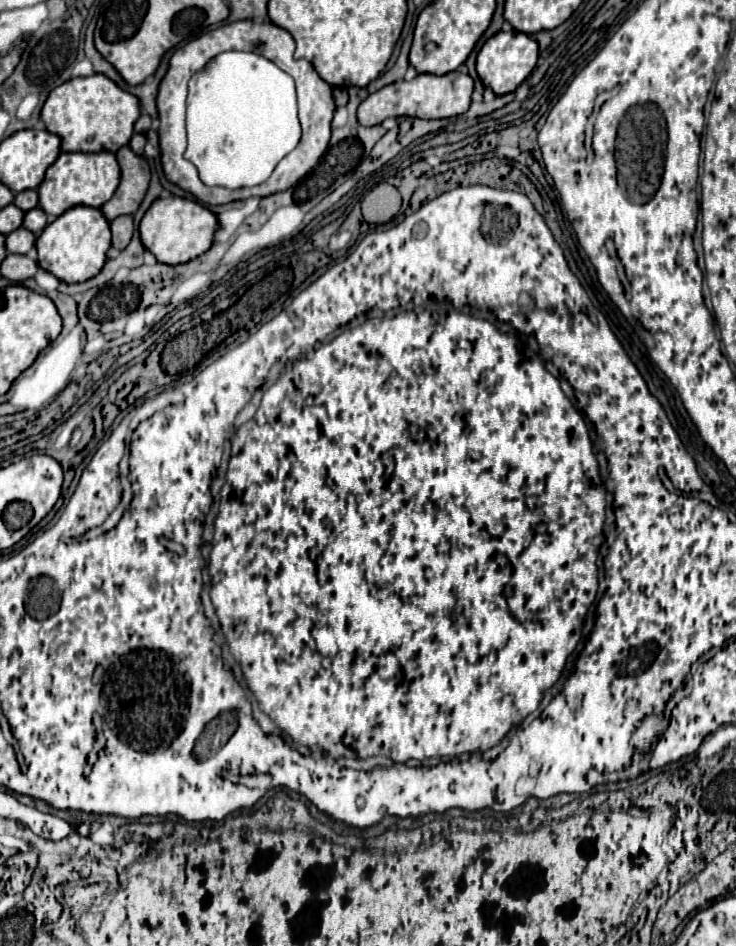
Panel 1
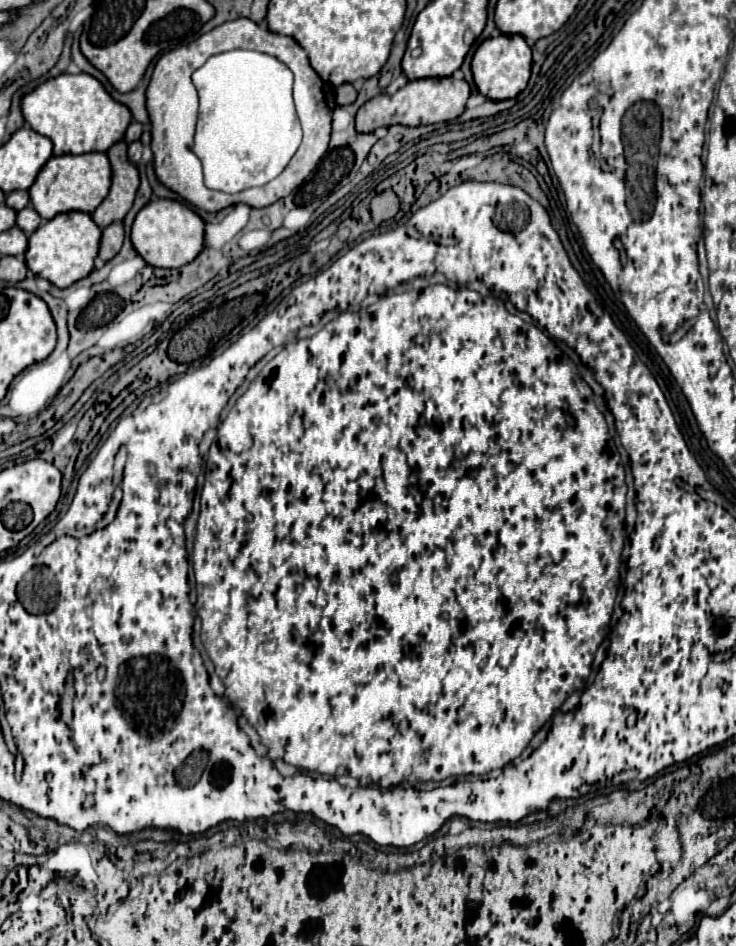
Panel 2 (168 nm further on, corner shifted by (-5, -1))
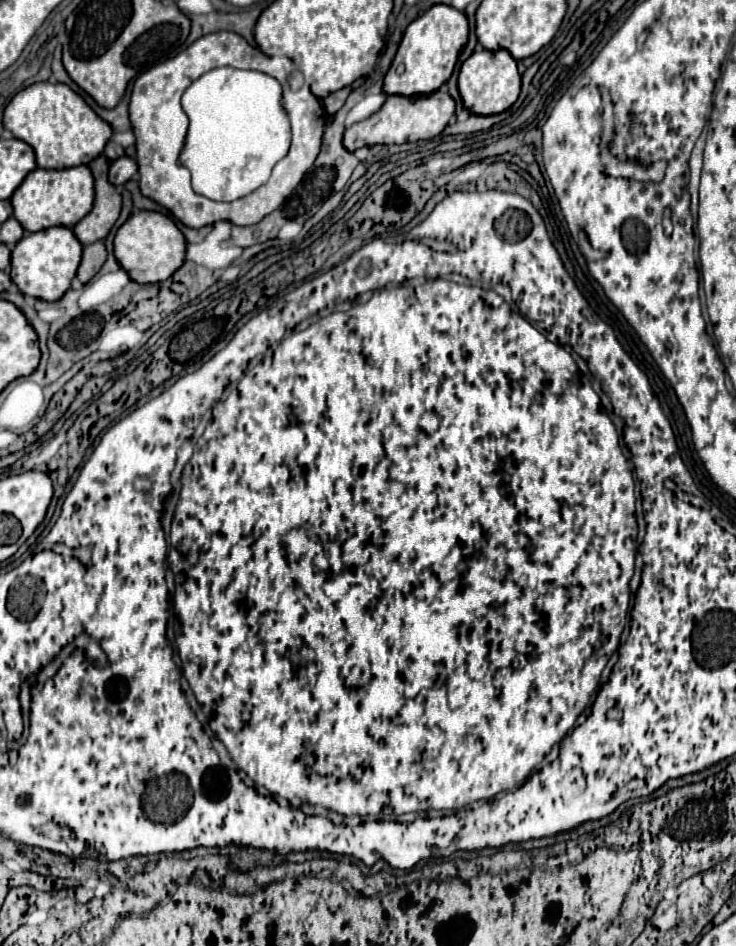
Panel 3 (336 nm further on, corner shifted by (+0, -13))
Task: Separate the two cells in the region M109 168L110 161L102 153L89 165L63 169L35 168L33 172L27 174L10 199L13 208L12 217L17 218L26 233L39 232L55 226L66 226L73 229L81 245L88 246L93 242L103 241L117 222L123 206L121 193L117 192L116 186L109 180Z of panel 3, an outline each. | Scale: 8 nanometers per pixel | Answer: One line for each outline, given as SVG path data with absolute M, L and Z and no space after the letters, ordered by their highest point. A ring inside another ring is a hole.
M102 153L89 163L94 179L93 209L72 228L81 245L103 241L121 214L122 195L109 180L109 168L110 161Z
M89 165L63 169L37 167L27 174L10 201L13 208L12 217L17 218L26 233L39 232L55 226L72 229L93 209L93 174Z

